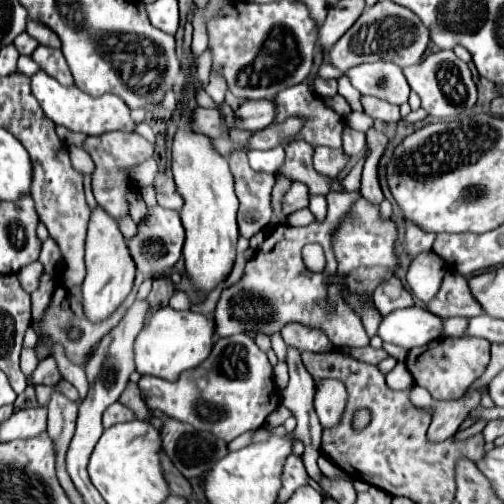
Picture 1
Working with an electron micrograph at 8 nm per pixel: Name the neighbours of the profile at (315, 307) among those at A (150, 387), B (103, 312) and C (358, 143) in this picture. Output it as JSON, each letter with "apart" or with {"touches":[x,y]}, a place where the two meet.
{"A":{"touches":[236,334]},"B":"apart","C":"apart"}

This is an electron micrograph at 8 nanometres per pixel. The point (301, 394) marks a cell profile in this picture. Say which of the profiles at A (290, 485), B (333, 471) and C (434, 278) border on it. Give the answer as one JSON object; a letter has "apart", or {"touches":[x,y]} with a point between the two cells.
{"A":{"touches":[304,466]},"B":{"touches":[318,465]},"C":"apart"}

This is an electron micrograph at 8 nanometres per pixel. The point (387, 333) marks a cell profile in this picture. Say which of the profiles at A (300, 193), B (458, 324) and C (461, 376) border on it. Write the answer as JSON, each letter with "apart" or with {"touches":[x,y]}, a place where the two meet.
{"A":"apart","B":{"touches":[442,327]},"C":{"touches":[425,344]}}

